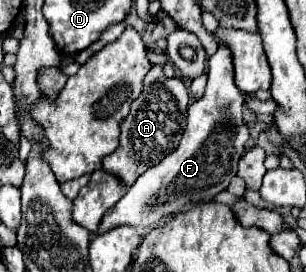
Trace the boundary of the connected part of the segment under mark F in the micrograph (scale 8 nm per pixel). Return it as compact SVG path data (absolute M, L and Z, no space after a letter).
M219 46L219 50L209 58L205 94L189 106L187 128L177 150L137 178L127 194L105 212L95 234L103 234L117 226L155 226L161 218L209 202L227 190L231 178L237 174L237 164L245 154L245 144L249 140L249 128L243 122L243 94L235 86L231 54L233 52L227 46Z

